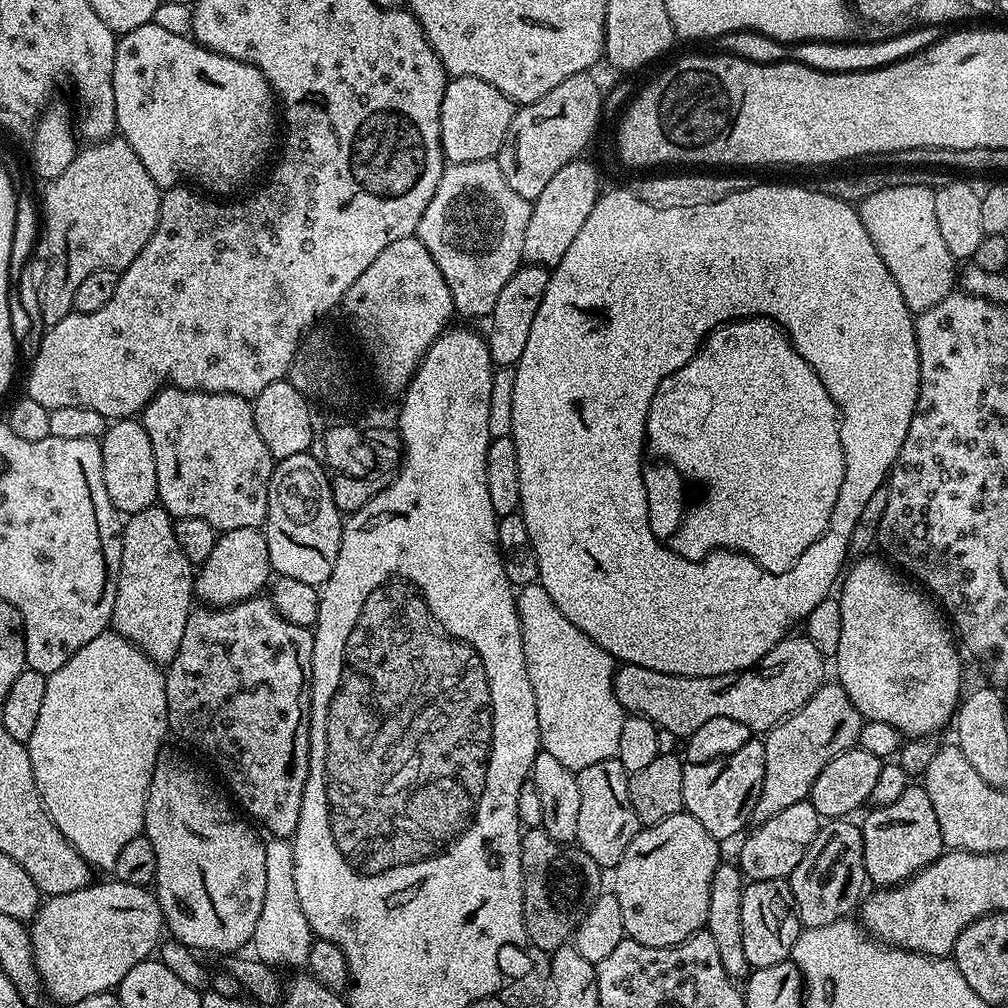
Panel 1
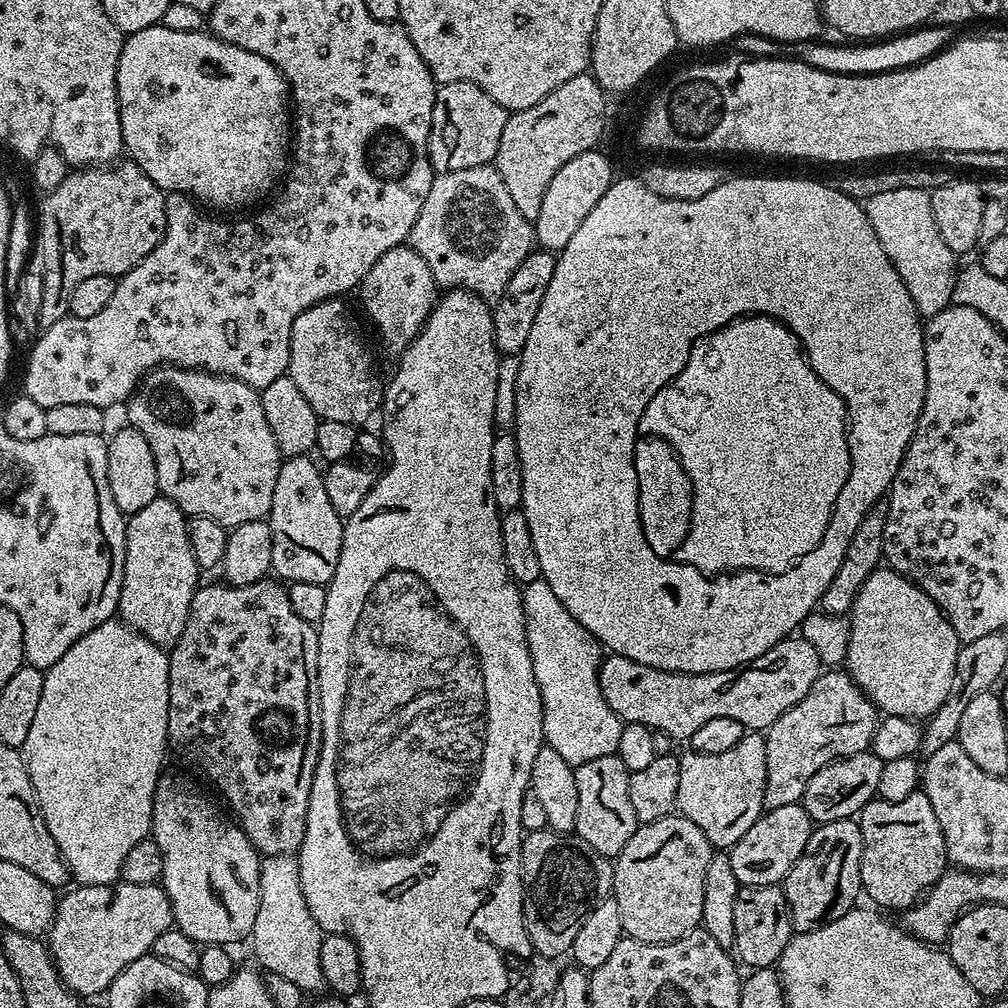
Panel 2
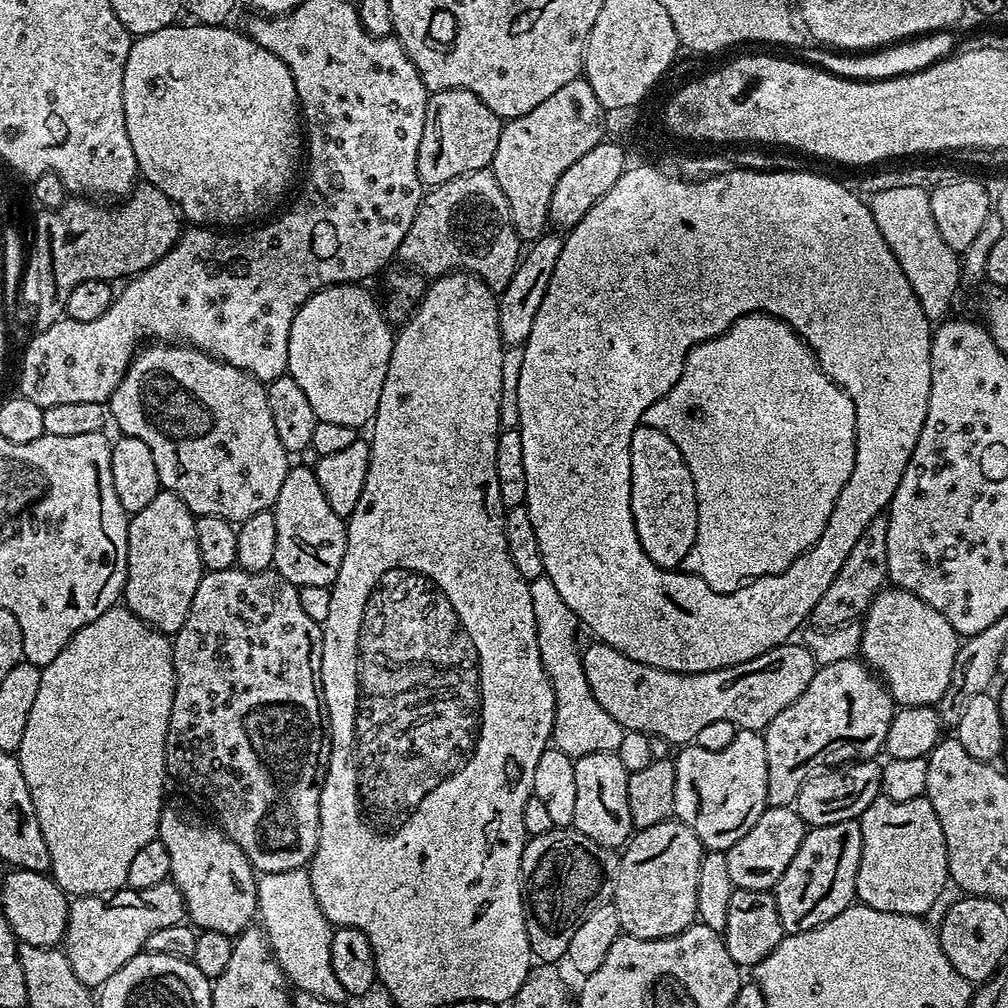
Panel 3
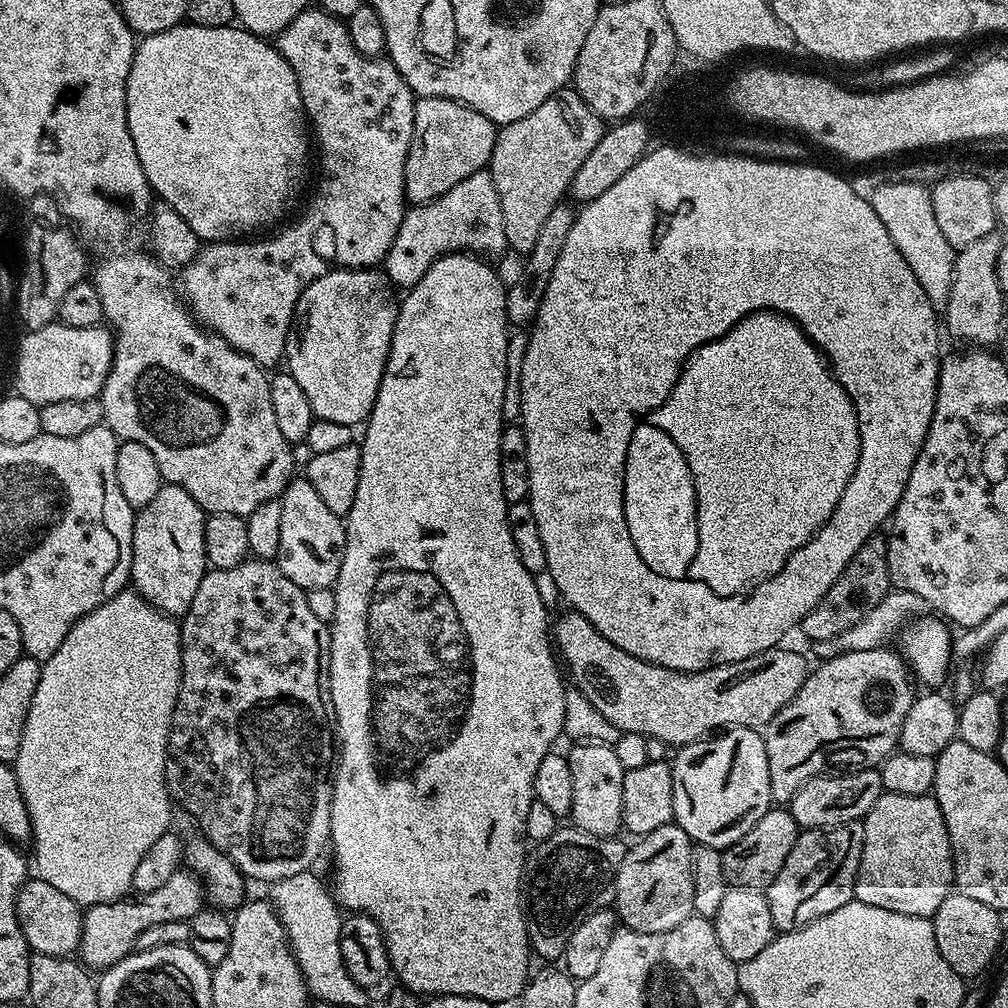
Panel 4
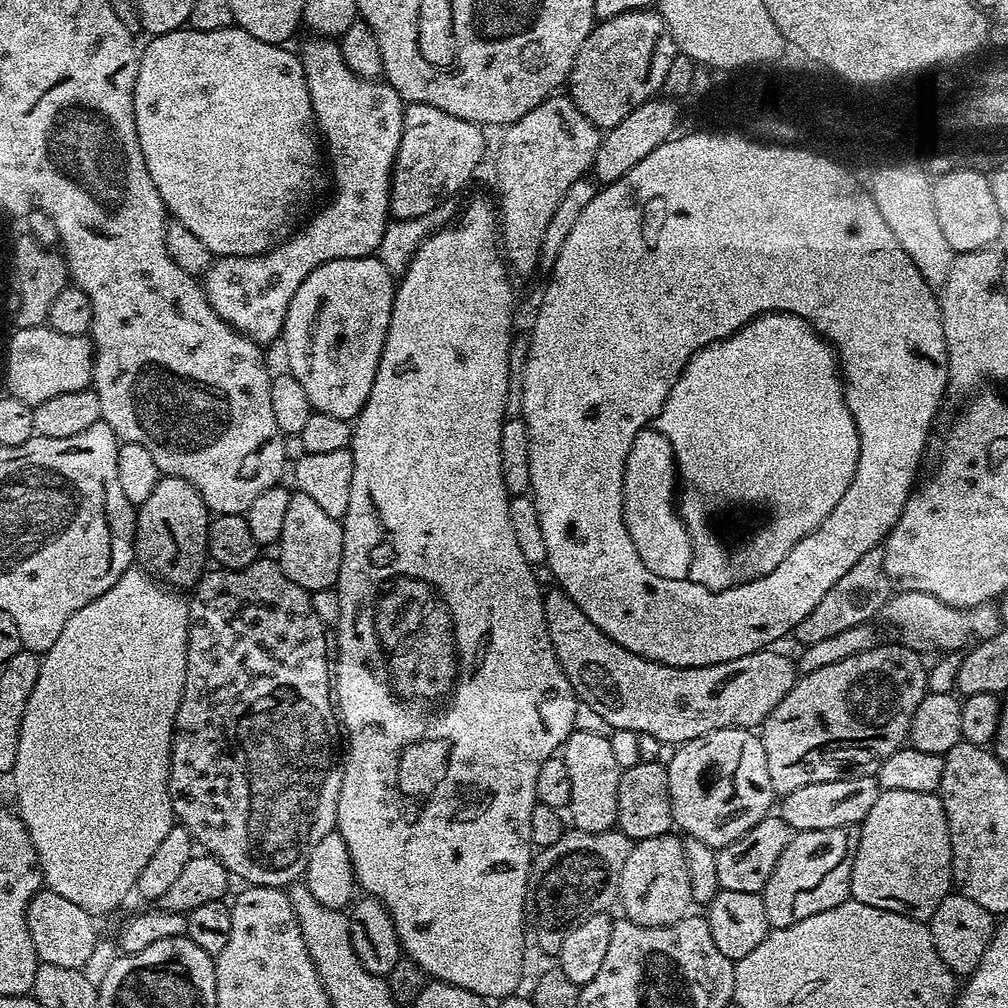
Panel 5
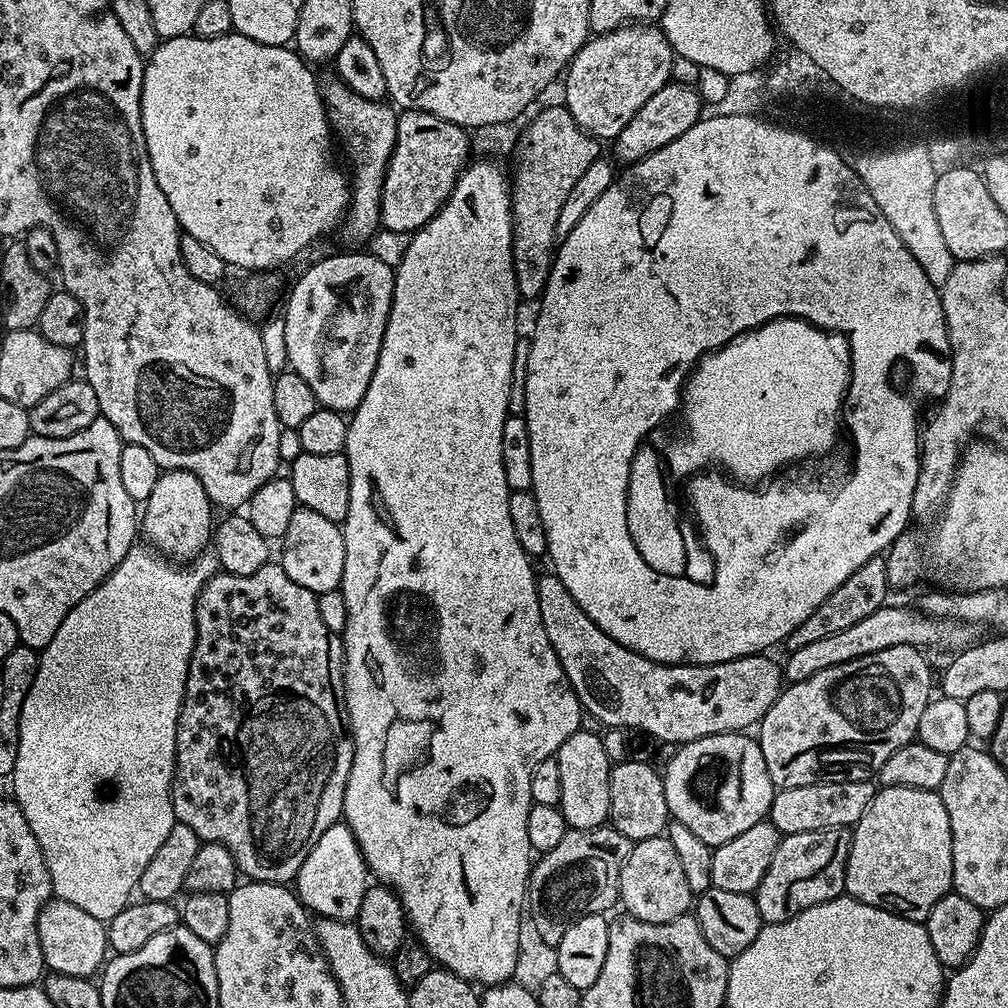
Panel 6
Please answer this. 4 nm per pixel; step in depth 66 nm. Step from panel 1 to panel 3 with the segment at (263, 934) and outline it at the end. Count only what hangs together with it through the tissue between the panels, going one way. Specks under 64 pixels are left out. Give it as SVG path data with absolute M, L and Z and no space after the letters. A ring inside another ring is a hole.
M307 867L263 873L256 881L256 910L259 927L268 940L270 955L276 965L283 970L285 981L295 990L307 990L317 998L326 998L326 1002L343 1005L346 993L334 974L334 966L330 966L330 938L334 926L326 918L326 914L322 914L322 906L318 906L318 898L314 898L314 886L310 886Z

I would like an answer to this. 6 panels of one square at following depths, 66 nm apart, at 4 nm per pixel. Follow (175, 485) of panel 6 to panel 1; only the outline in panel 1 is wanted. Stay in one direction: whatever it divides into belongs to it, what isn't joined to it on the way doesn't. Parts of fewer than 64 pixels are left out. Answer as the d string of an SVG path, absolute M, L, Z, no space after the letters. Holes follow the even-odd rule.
M153 506L146 510L138 510L127 517L123 521L120 537L122 562L118 570L118 590L114 594L111 631L138 646L138 650L145 652L154 663L167 666L178 654L178 646L182 646L186 618L194 607L194 566L188 561L186 554L182 554L173 517L168 515L165 508Z

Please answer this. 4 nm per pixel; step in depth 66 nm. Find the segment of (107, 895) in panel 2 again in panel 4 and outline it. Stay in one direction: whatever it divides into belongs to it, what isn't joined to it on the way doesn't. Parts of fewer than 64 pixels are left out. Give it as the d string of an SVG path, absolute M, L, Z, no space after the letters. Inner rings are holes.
M191 870L170 874L166 886L158 890L142 892L122 900L111 900L109 904L96 904L83 913L79 959L92 970L111 968L135 949L136 939L138 934L142 934L142 930L158 926L158 922L191 921L193 916L201 912L205 904L206 889L200 877Z

